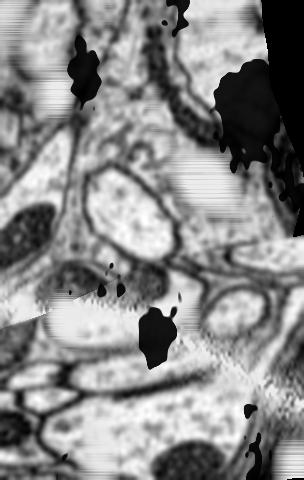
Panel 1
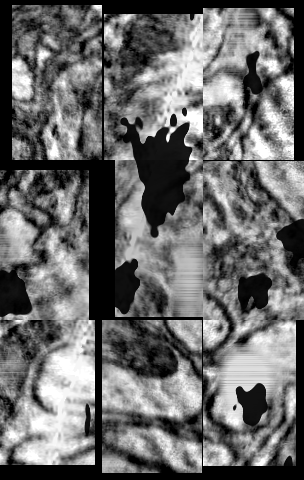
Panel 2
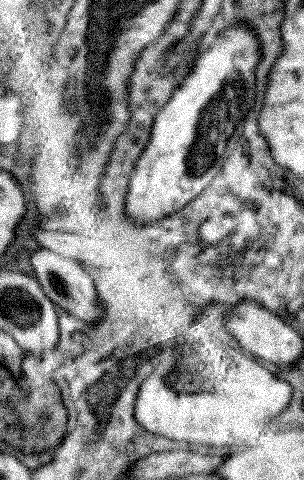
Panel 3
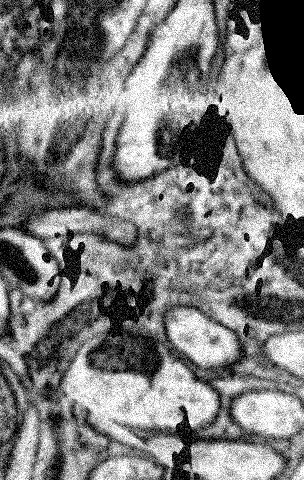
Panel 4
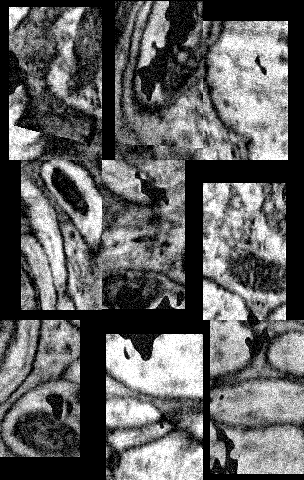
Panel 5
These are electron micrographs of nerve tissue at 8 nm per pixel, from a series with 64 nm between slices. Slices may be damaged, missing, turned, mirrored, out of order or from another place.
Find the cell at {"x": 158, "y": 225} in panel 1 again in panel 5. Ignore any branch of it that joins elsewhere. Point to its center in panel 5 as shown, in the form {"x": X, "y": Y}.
{"x": 226, "y": 314}

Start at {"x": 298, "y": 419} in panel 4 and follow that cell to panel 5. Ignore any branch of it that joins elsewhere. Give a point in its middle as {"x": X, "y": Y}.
{"x": 302, "y": 355}

